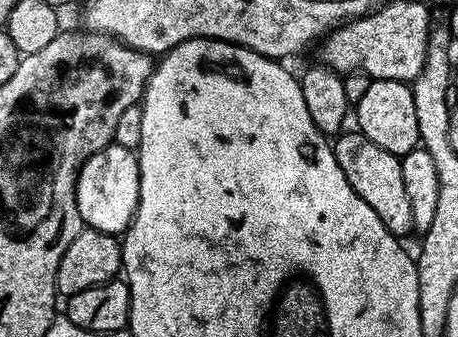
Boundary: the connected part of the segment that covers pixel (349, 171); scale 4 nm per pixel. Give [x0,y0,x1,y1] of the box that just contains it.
[332,132,414,236]

